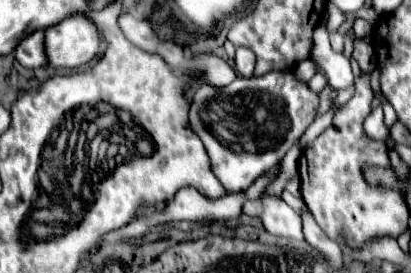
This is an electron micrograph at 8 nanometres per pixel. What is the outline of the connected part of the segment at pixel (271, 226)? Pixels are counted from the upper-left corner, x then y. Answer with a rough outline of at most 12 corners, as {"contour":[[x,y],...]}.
{"contour":[[282,199],[244,203],[272,235],[306,241],[300,215]]}

